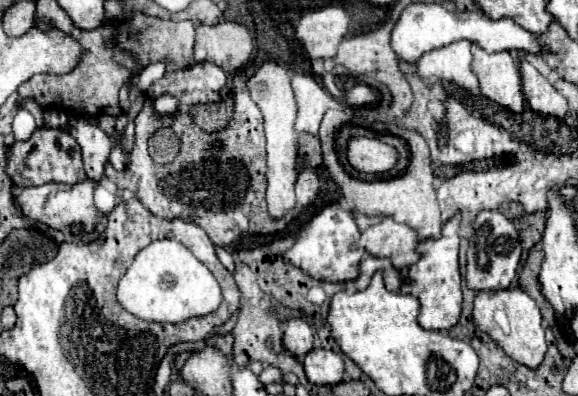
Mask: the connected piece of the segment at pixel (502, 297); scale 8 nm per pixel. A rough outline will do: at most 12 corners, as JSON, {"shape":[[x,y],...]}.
{"shape":[[520,288],[484,290],[474,324],[518,364],[546,354],[542,316]]}

